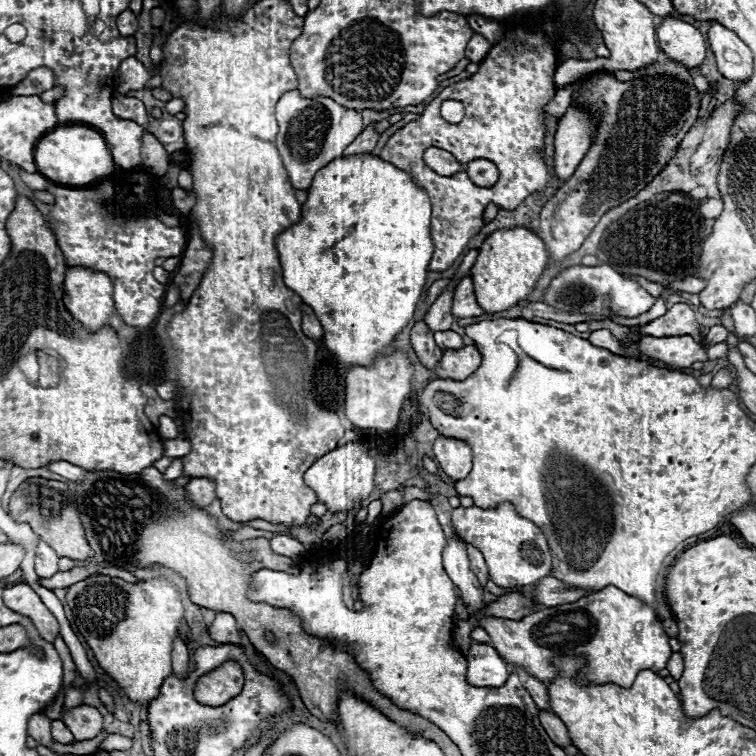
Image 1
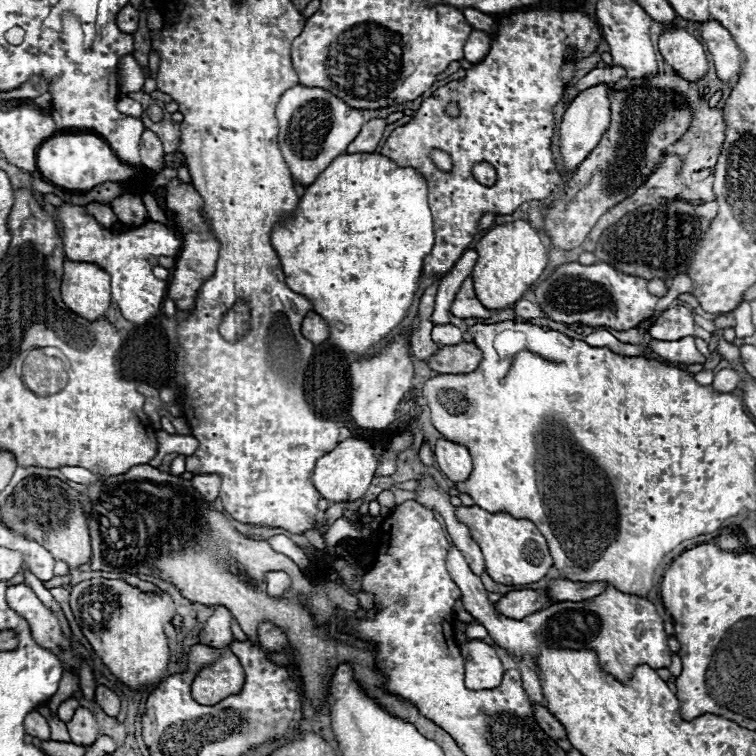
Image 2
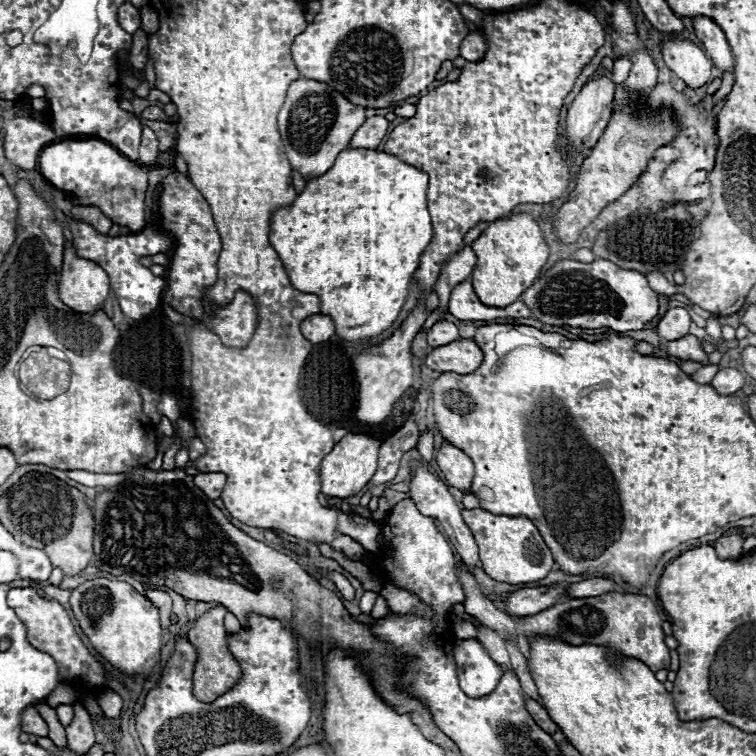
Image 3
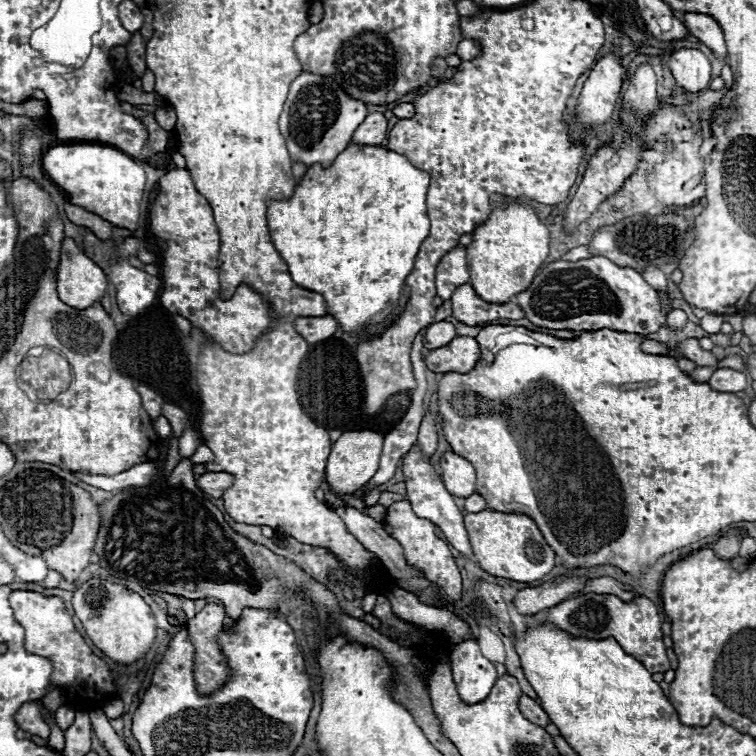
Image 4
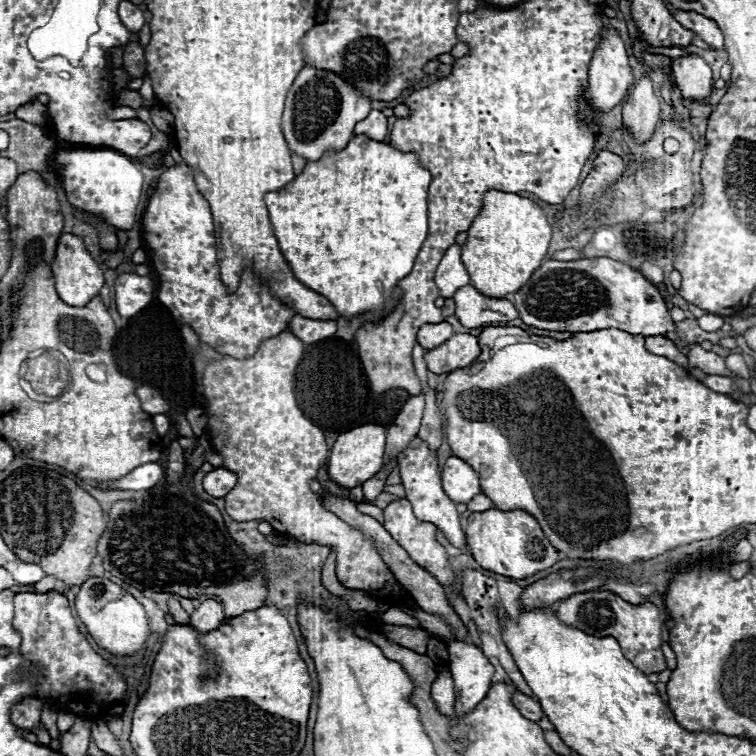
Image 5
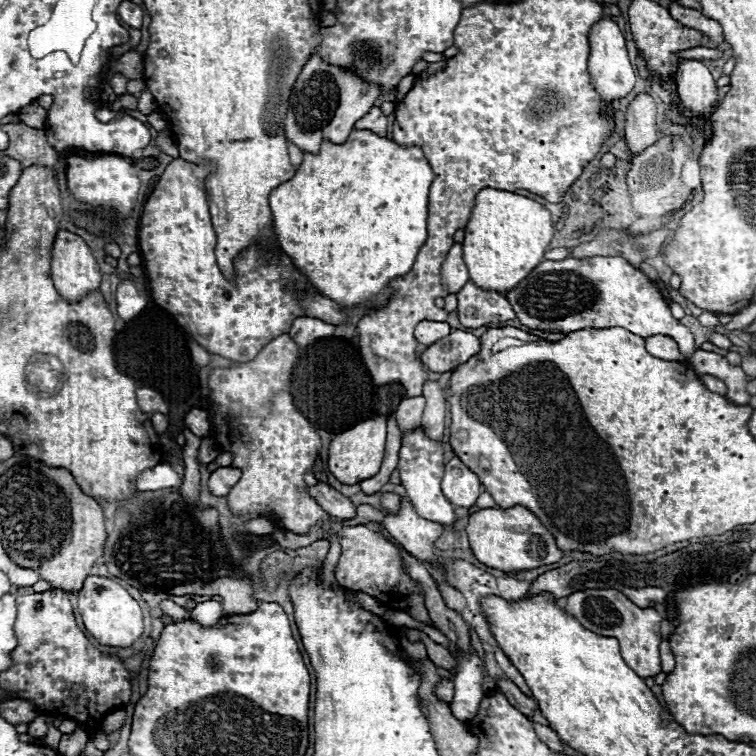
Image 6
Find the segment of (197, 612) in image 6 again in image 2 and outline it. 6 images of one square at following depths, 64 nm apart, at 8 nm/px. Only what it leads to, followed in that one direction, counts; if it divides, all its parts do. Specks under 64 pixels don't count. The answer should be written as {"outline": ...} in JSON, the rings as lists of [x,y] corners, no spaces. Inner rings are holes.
{"outline":[[[218,606],[214,614],[202,624],[202,630],[200,630],[202,644],[216,650],[228,648],[228,644],[234,640],[230,632],[230,618],[232,618],[230,612],[224,606]],[[202,674],[192,682],[192,696],[196,702],[212,706],[230,694],[236,694],[244,684],[244,674]]]}

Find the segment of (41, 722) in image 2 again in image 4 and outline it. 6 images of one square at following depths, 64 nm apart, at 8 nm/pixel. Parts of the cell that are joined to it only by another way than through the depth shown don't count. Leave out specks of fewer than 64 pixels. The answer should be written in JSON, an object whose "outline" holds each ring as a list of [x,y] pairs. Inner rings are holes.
{"outline":[[[40,700],[26,702],[26,704],[22,704],[22,706],[16,710],[14,720],[16,720],[16,724],[18,724],[22,730],[26,730],[26,732],[30,732],[30,734],[36,734],[36,736],[40,736],[42,740],[48,742],[50,728],[48,728],[48,724],[42,720],[42,712],[40,712],[40,710],[42,710]]]}

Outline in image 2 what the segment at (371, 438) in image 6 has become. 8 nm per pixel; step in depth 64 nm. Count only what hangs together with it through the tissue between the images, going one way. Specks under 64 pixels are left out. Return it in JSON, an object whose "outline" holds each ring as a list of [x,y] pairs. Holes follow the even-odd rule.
{"outline":[[[346,438],[332,452],[328,452],[326,456],[322,456],[316,462],[312,482],[318,488],[318,492],[322,494],[322,498],[326,498],[332,504],[346,502],[346,500],[358,500],[368,490],[368,486],[374,478],[376,466],[378,466],[378,458],[374,456],[374,448],[366,440]]]}

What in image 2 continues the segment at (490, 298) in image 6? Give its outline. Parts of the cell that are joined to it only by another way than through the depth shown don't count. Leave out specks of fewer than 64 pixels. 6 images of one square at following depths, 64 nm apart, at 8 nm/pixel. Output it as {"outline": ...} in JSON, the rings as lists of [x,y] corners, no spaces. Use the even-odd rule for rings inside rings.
{"outline":[[[466,278],[464,284],[460,286],[460,290],[454,296],[454,302],[450,306],[450,312],[458,318],[490,318],[494,314],[494,310],[488,310],[478,302],[478,298],[472,290],[472,278]],[[518,300],[514,306],[510,306],[514,310],[514,314],[518,318],[524,318],[524,320],[530,320],[530,318],[540,318],[544,316],[544,312],[540,312],[540,308],[536,308],[536,304],[528,302],[528,300]]]}

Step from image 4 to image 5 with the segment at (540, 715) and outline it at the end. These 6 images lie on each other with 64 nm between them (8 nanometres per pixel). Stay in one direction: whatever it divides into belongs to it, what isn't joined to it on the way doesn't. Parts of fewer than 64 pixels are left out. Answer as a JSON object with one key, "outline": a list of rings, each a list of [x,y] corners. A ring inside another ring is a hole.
{"outline":[[[518,690],[512,694],[512,704],[514,704],[528,720],[538,722],[538,720],[542,718],[542,708],[540,708],[540,704],[538,704],[536,700],[524,696],[524,694],[518,692]]]}

